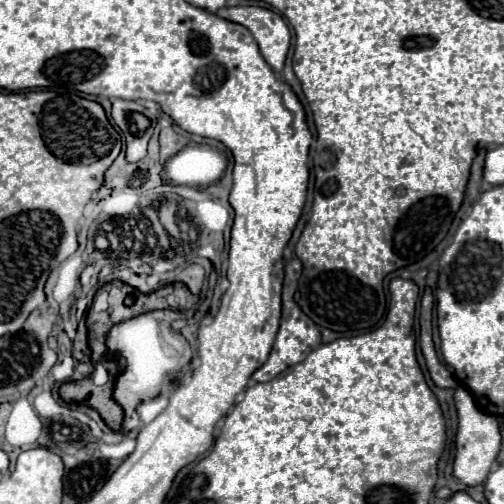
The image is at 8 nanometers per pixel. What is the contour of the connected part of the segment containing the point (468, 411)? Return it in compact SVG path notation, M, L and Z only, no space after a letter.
M458 387L454 393L456 409L458 409L458 433L456 433L456 457L454 457L454 475L466 483L468 487L484 483L488 473L492 471L496 463L496 455L502 445L502 435L500 435L500 423L496 417L486 415L478 411L472 395L468 389Z

